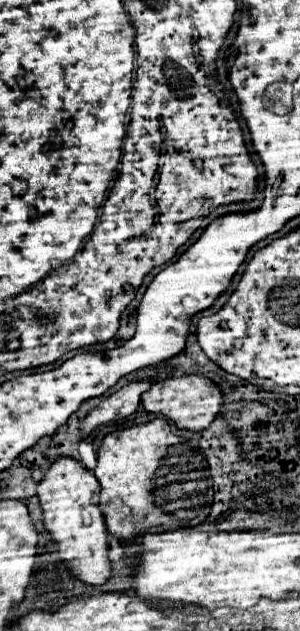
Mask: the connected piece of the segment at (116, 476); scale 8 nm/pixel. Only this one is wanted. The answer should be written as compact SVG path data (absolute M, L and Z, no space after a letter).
M152 419L142 425L130 425L120 431L108 433L98 449L98 463L94 475L100 483L100 511L104 513L106 527L116 539L132 539L148 531L148 527L160 525L160 511L156 511L156 503L152 503L152 479L156 479L156 471L160 471L160 459L168 455L168 447L176 447L180 443L180 435L170 427L166 419Z

